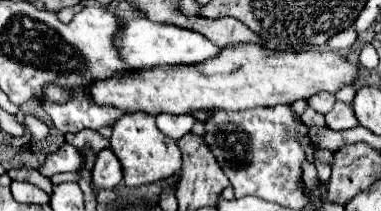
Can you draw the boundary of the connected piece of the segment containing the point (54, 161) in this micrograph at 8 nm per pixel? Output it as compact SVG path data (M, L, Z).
M64 142L56 152L48 154L48 158L40 164L38 172L46 178L52 178L54 174L60 172L76 172L82 168L82 164L84 164L84 156L80 154L80 150Z

